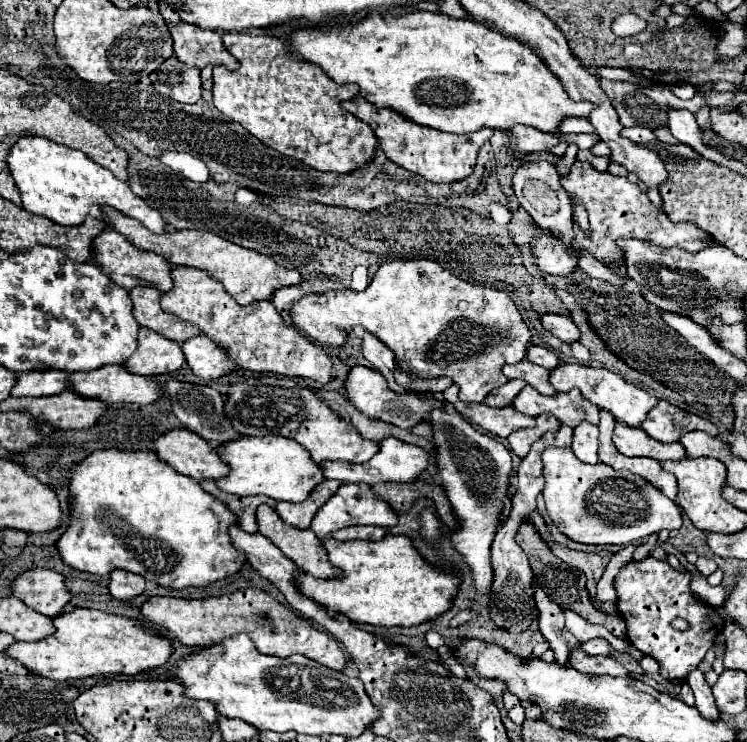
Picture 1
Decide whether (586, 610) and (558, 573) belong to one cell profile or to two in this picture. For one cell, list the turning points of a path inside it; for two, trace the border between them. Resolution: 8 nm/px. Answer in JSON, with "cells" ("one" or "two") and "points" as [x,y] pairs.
{"cells":"one","points":[[572,606]]}

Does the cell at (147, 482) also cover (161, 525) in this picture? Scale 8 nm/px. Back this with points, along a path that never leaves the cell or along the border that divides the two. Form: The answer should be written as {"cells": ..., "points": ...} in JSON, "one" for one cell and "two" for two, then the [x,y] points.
{"cells":"one","points":[[166,520]]}

